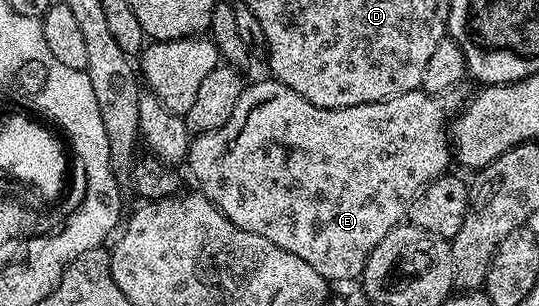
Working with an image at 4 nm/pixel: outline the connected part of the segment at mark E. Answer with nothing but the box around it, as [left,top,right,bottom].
[187,77,451,281]

